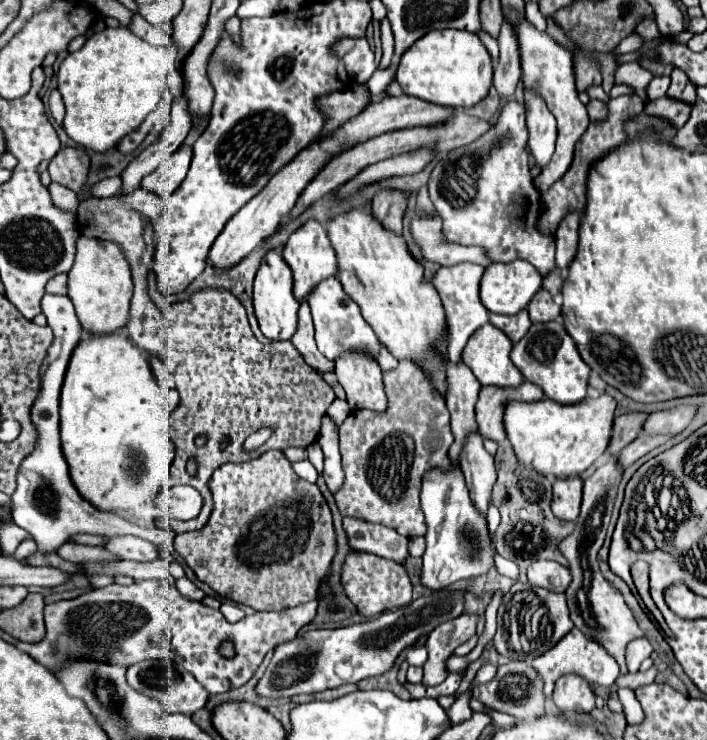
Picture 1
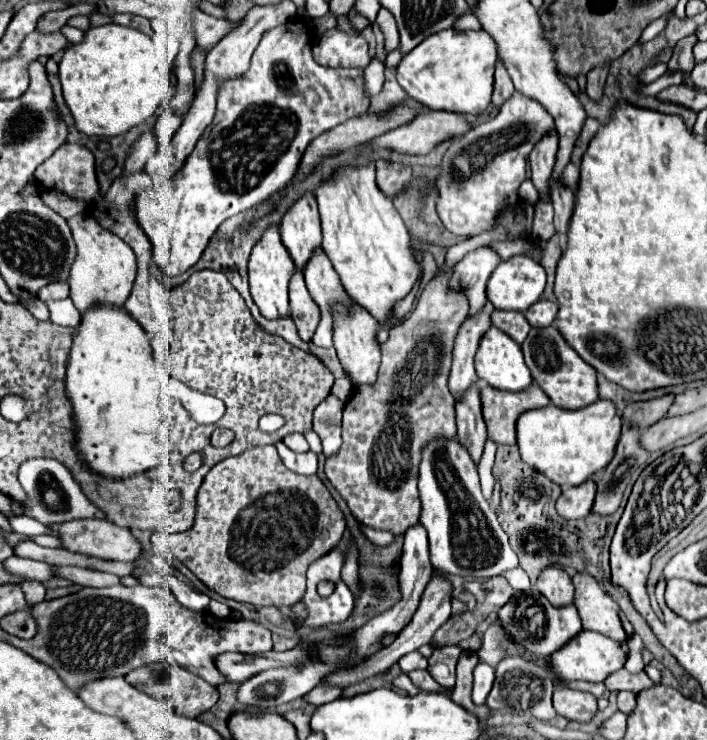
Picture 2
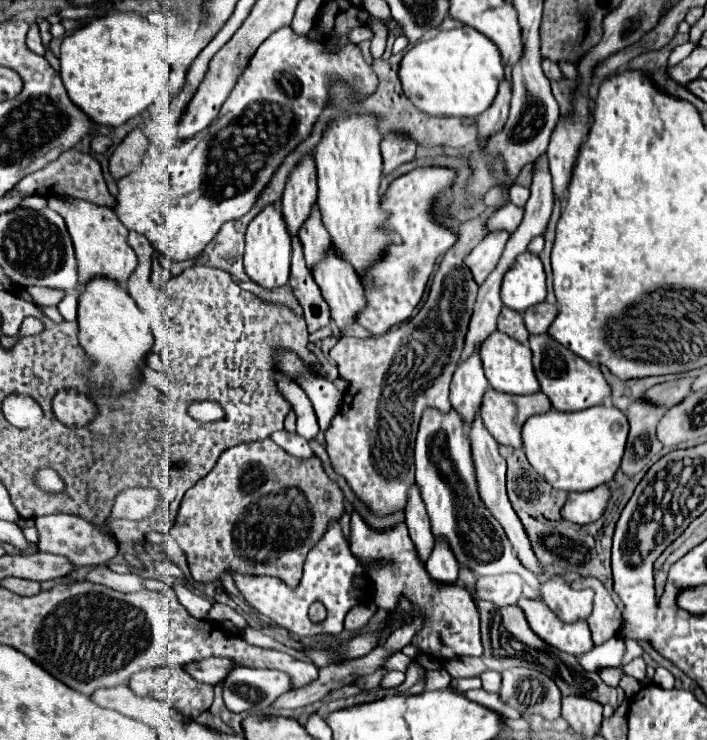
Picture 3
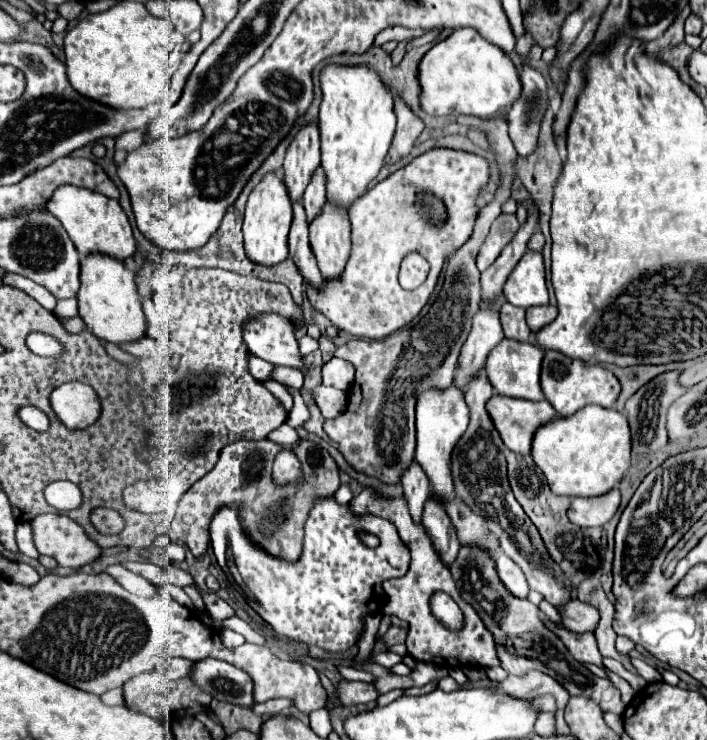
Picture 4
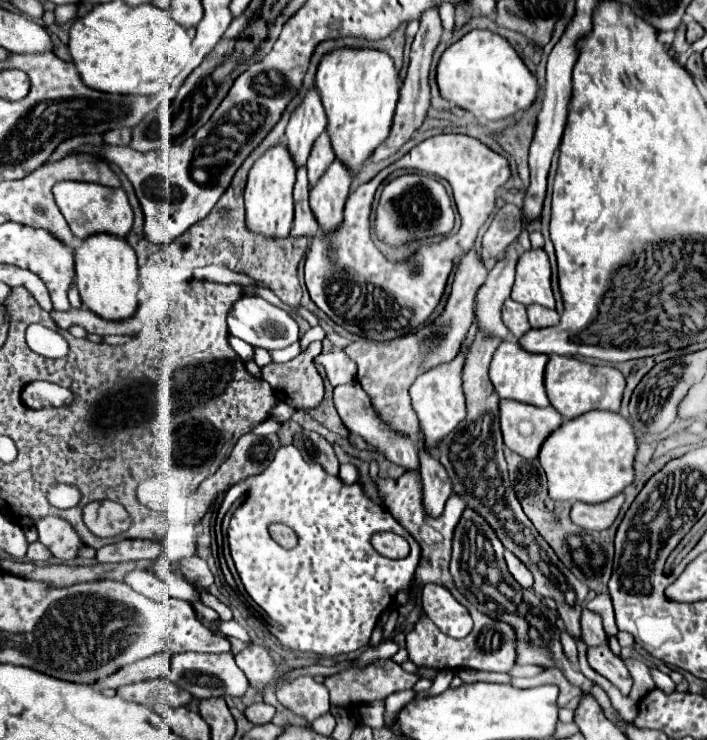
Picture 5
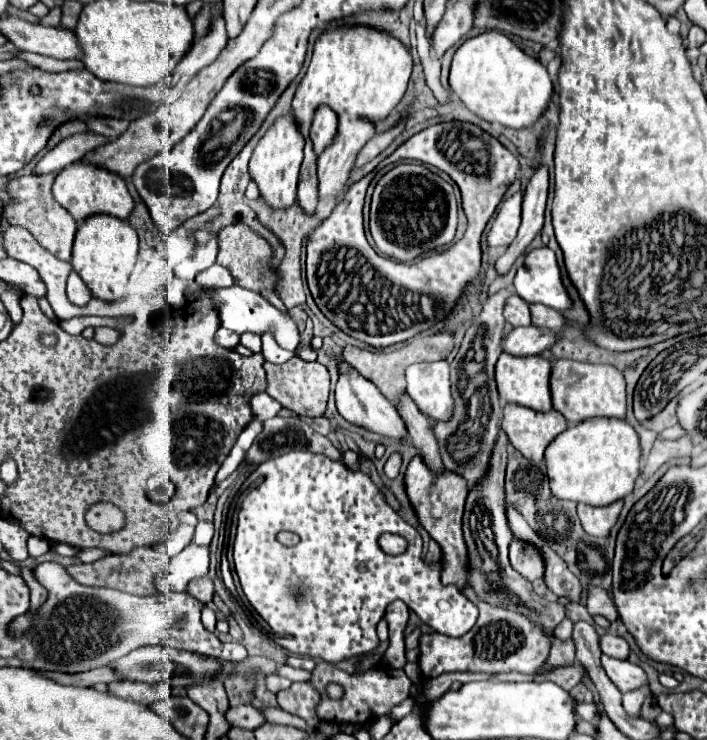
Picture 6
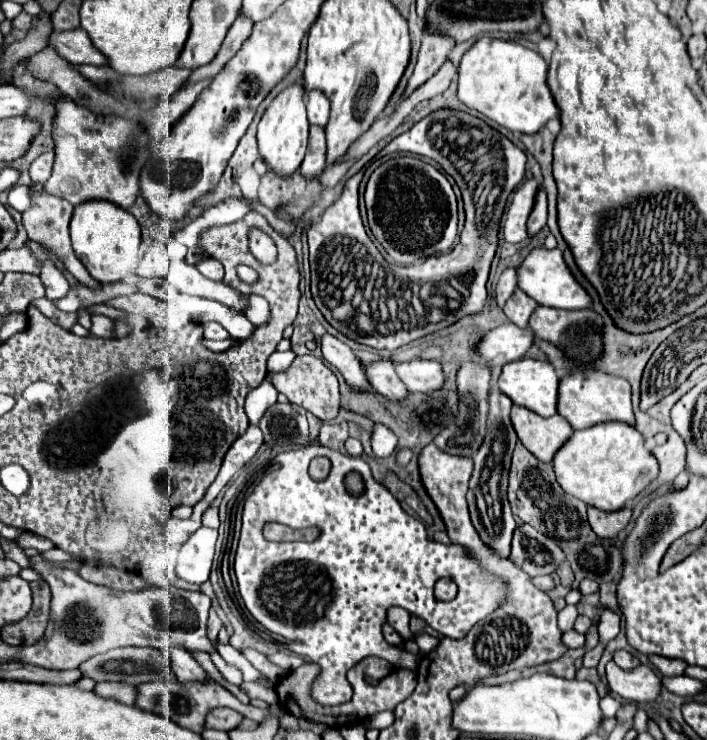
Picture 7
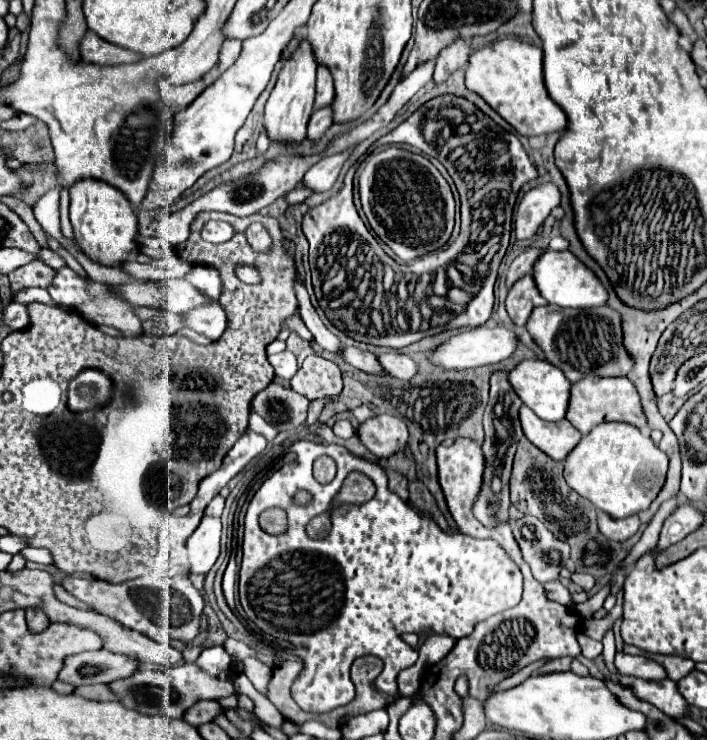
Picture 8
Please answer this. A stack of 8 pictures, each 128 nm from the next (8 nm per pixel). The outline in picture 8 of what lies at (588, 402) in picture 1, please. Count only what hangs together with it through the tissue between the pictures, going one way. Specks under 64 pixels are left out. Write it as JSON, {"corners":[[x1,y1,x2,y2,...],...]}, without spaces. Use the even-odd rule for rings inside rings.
{"corners":[[604,422,592,428,564,460,568,486,612,518,626,518,646,510,664,486,666,470,668,456,636,426,620,422]]}

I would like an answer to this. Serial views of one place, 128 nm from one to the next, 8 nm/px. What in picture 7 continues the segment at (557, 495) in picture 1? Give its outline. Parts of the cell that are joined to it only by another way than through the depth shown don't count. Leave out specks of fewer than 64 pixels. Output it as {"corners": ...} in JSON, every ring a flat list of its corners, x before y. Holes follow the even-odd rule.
{"corners":[[588,506,590,528,600,538,614,538,620,530,626,528,626,524,630,522,630,516,632,512,628,508,622,508,620,512,602,512,602,510,592,510]]}

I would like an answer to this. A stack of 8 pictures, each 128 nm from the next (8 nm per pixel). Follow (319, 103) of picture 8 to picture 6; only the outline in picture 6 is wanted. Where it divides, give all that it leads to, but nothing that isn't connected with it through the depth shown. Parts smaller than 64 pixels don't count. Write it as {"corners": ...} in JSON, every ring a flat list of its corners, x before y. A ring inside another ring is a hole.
{"corners":[[320,106,314,114,314,122,310,128,310,140,316,156,320,156,320,152,324,152,324,148,328,148,334,142,336,128,338,128,336,114,328,106]]}

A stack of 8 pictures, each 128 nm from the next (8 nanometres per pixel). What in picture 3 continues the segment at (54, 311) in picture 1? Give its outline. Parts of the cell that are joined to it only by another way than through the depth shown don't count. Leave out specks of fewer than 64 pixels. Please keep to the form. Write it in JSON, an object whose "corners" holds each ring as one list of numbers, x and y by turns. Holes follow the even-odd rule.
{"corners":[[68,292,62,298,62,302,58,304,58,310,60,310,60,314,62,314,64,320,74,322,76,320,76,310,78,310,78,296,74,292],[40,468,40,470,36,470,34,484,42,492,48,492,48,494,60,494,60,492,64,492,64,480,60,480,60,476,52,468]]}

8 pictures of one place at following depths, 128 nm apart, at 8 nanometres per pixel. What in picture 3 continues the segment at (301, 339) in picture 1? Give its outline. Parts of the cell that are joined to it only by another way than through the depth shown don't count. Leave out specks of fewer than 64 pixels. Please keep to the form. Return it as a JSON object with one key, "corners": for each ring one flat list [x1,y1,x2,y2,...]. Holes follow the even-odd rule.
{"corners":[[298,238,292,240,292,272,290,272,290,286,296,300,302,306,304,320,308,324,308,332,316,332,330,322,330,308,324,302,318,284,314,282,312,274,306,268,302,244]]}

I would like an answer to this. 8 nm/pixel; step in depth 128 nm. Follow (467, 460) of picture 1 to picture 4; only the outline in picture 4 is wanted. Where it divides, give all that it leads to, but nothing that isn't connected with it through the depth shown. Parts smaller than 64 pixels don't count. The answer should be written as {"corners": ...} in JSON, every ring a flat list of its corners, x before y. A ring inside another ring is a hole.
{"corners":[[500,294,500,298,494,304,488,304,488,308,484,302,480,302,480,310,472,320,472,332,468,334,468,340,462,346,462,352,458,358,458,370,454,376,454,384,462,392,466,384,470,384,472,378,476,378,478,372,484,368,488,352,504,338,504,332,498,320,498,312,504,302,506,302,504,294]]}

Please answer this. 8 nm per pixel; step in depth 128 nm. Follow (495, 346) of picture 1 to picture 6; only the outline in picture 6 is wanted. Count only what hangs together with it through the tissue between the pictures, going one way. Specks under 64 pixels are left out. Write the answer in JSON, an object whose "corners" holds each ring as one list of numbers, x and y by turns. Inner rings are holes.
{"corners":[[502,352,496,362,496,382,500,398,506,402,514,402,520,406,528,406,538,412,548,412,552,408,552,396,550,396,550,368,552,362,542,356,512,356,508,352]]}

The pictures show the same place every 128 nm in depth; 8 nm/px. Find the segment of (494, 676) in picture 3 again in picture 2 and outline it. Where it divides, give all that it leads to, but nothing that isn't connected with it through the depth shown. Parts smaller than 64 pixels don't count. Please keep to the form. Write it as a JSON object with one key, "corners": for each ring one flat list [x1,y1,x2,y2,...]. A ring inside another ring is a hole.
{"corners":[[480,662,476,668,474,668,474,686,472,686,472,702,474,704,484,704,486,702,486,696,490,692,494,684,494,668]]}

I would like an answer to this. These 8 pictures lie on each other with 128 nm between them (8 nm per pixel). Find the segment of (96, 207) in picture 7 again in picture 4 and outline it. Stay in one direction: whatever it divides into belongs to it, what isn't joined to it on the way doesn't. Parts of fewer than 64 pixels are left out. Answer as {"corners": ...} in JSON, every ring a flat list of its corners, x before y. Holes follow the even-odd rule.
{"corners":[[90,254,82,260,80,282,78,312,86,328,98,340,120,346,124,342,136,342,146,336,146,316,138,298,134,272,126,268,124,262,102,254]]}

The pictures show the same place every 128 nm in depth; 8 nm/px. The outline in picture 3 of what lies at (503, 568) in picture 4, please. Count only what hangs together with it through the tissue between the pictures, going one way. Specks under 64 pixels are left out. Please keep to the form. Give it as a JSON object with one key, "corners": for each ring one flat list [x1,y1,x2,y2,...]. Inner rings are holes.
{"corners":[[500,574,500,576,486,576,478,578,476,582,476,596,482,600,490,600,496,606,516,604,522,594,524,580,518,574]]}

